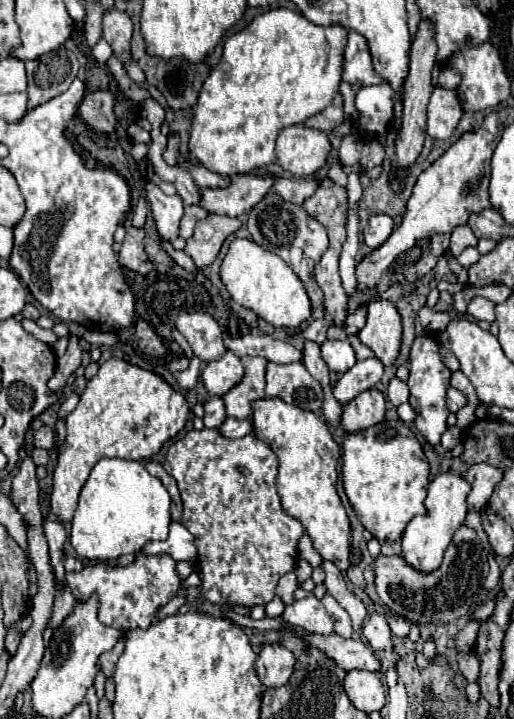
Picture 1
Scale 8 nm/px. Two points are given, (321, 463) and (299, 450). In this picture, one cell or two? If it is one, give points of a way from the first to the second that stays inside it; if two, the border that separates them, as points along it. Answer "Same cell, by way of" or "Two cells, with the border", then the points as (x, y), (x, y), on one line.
Same cell, by way of (310, 455)

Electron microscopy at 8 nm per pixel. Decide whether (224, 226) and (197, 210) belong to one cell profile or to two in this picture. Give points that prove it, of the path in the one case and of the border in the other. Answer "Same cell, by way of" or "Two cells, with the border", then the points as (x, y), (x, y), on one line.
Two cells, with the border (186, 240), (189, 240), (193, 236), (194, 226), (197, 224), (197, 221), (202, 221), (203, 219), (206, 219), (207, 217), (209, 217), (210, 214)

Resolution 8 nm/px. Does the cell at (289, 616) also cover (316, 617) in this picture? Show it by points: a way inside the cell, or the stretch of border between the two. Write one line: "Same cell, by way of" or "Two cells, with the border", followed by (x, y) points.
Same cell, by way of (303, 615)

